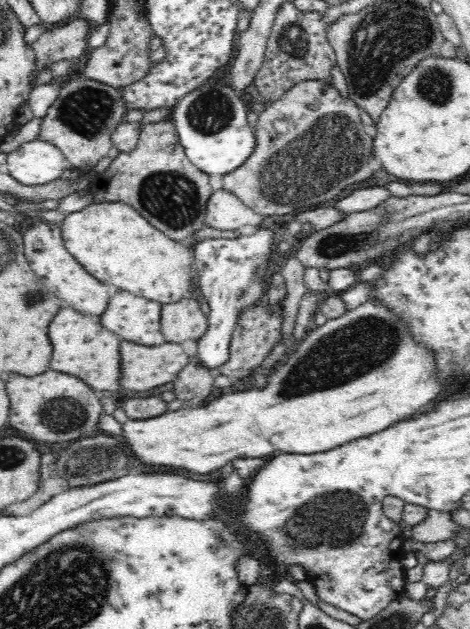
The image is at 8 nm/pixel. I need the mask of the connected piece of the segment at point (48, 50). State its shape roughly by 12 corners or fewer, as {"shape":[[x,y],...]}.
{"shape":[[81,17],[31,44],[36,71],[86,53],[93,24]]}

